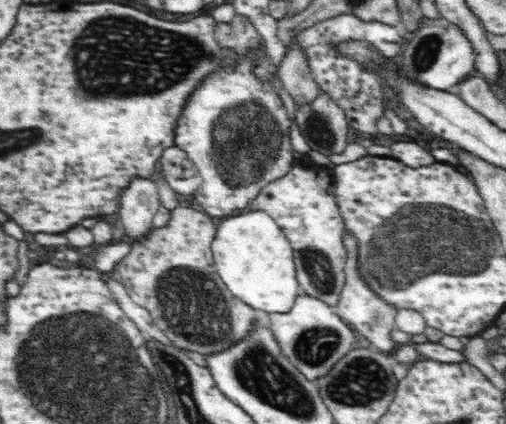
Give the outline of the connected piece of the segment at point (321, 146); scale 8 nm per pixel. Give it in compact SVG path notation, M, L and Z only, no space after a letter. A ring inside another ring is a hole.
M319 89L312 101L298 106L295 123L312 150L342 158L350 134L350 121L340 103L328 91Z

